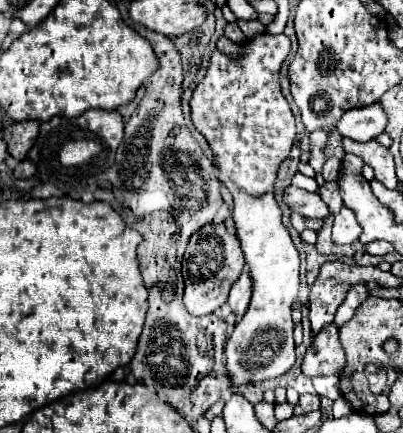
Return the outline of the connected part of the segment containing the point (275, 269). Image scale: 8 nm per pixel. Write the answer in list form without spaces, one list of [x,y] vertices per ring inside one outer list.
[[[262,33],[252,41],[244,43],[244,57],[240,61],[230,61],[226,55],[214,51],[212,61],[208,67],[208,75],[196,85],[190,107],[192,107],[192,123],[194,127],[206,137],[210,143],[216,165],[220,169],[218,179],[234,197],[234,225],[236,235],[240,239],[246,263],[250,267],[250,275],[254,281],[252,301],[240,323],[236,323],[232,337],[224,347],[226,355],[226,369],[228,379],[234,387],[266,381],[278,377],[294,365],[294,339],[292,339],[292,303],[296,301],[298,287],[300,287],[300,257],[298,249],[290,239],[288,229],[282,225],[282,213],[278,203],[274,201],[274,179],[276,169],[288,157],[294,139],[296,139],[296,125],[294,115],[280,91],[280,65],[290,51],[290,39],[282,35],[268,35]]]

